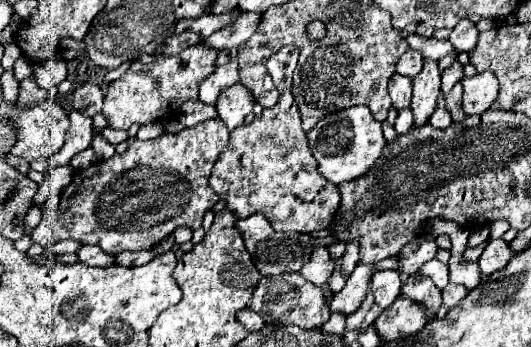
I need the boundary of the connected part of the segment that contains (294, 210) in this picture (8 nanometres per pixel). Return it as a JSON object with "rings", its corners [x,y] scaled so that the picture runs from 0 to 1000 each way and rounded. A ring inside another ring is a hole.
{"rings":[[[527,138],[505,173],[505,207],[524,248],[527,282],[512,311],[493,317],[471,357],[456,357],[433,380],[429,421],[414,438],[395,501],[395,542],[426,582],[444,628],[497,617],[524,669],[595,669],[618,663],[640,605],[640,553],[610,519],[595,484],[595,455],[580,427],[569,375],[565,323],[550,277],[550,207],[557,202],[557,138]]]}

